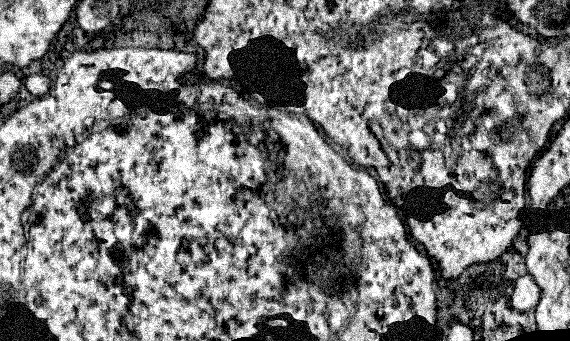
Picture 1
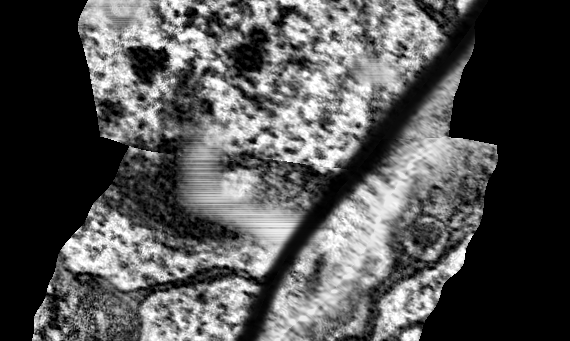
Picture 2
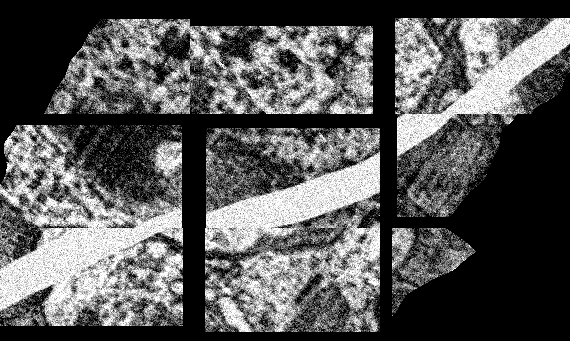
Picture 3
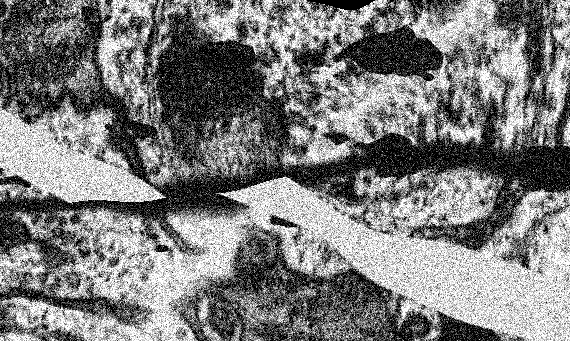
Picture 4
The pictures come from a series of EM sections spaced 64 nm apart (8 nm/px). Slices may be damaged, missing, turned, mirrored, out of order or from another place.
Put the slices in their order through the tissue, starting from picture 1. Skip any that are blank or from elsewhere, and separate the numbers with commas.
1, 3, 2, 4

